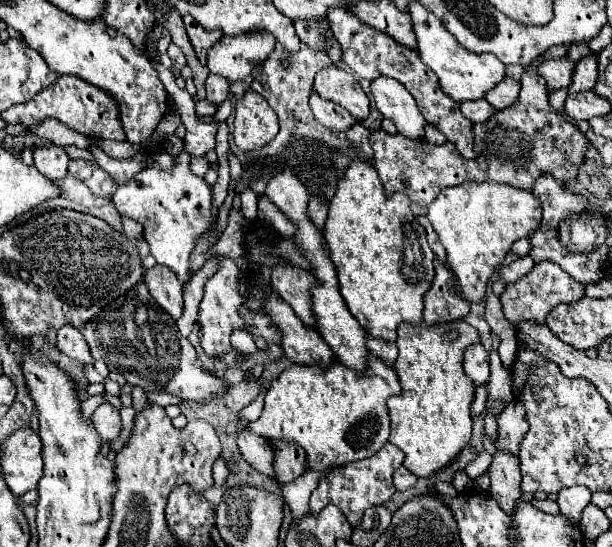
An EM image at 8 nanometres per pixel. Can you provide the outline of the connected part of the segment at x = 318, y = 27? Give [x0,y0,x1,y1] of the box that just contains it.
[293,16,333,54]

